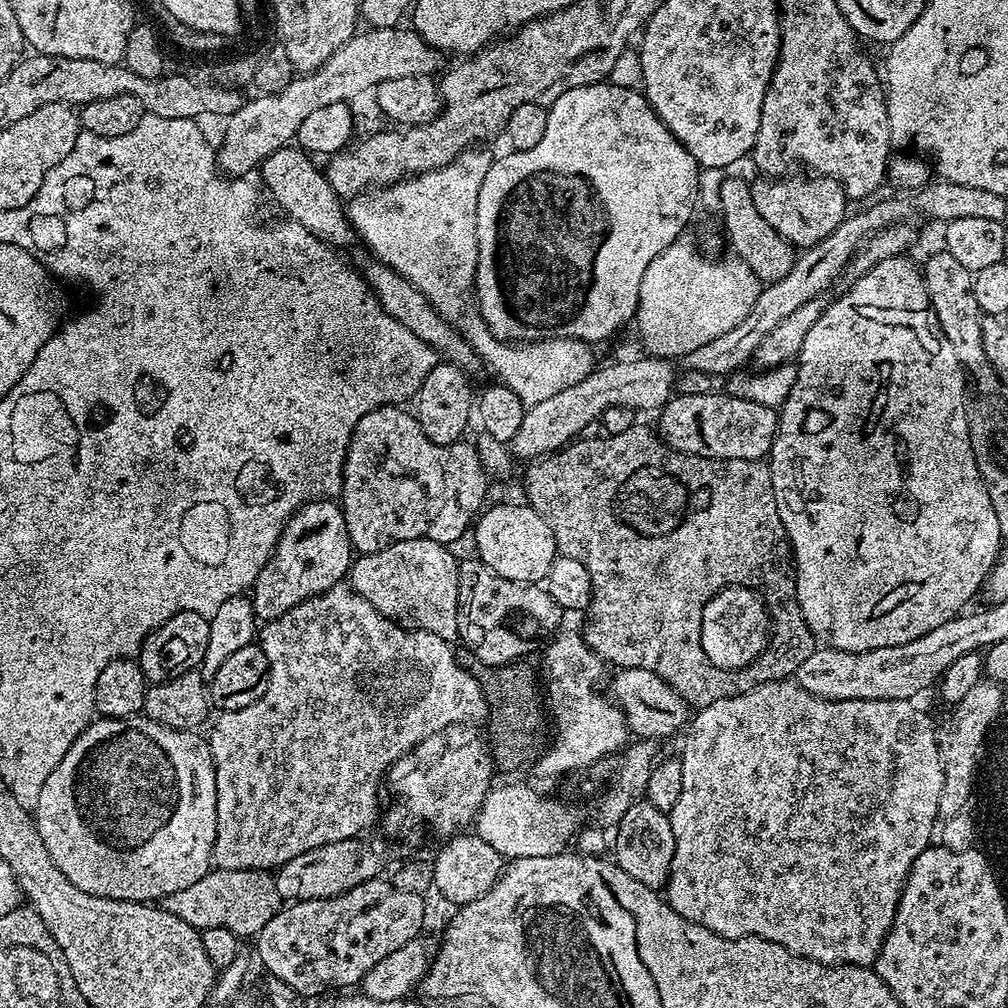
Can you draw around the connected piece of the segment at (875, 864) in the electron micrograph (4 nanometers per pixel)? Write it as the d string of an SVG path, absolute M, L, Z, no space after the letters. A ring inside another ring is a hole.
M795 679L771 680L765 684L760 684L754 690L746 694L738 694L734 698L722 698L722 702L710 702L710 706L699 709L689 719L686 725L684 736L684 749L678 753L678 759L682 766L682 794L678 794L678 802L674 802L674 810L670 813L672 818L672 829L676 839L676 849L674 850L674 862L670 866L670 874L666 885L666 903L675 912L682 914L690 922L698 926L706 926L714 934L722 938L742 938L743 936L757 936L766 938L770 942L778 942L778 946L786 946L799 956L805 956L811 960L817 960L823 964L863 964L872 966L876 963L876 956L880 953L882 942L894 922L896 907L900 901L900 895L904 889L906 878L910 874L910 866L922 850L926 850L934 840L934 833L938 828L938 817L940 816L940 795L942 794L942 782L944 781L944 767L938 754L938 742L936 741L937 729L932 728L932 720L924 712L919 712L915 708L916 704L911 700L823 700L796 683Z

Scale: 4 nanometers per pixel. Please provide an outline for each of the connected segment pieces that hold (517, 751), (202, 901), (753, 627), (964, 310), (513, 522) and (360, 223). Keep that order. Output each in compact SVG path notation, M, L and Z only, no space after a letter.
M469 648L456 652L456 662L478 682L484 700L488 703L488 736L492 763L504 772L516 772L519 768L535 765L550 744L550 720L538 683L538 672L528 662L510 664L483 664Z
M216 868L209 870L198 882L193 882L191 886L186 886L186 890L174 890L174 894L165 896L162 901L163 908L174 918L182 918L190 926L197 930L222 926L228 928L241 938L255 937L257 932L274 918L274 914L279 912L282 907L282 897L276 889L276 877L271 871L251 868L250 870L226 870L225 868Z
M732 585L723 588L718 594L712 596L710 602L703 607L703 614L700 616L700 648L704 649L706 656L710 658L712 665L720 669L736 671L739 668L747 668L755 663L760 653L767 647L770 636L770 617L763 599L751 588L740 585Z
M946 250L939 251L934 253L925 264L922 264L932 309L938 318L938 326L942 330L942 334L946 334L946 342L950 342L950 346L954 346L954 354L958 358L961 368L965 373L972 375L973 372L978 379L984 380L990 376L990 369L986 362L986 350L982 350L981 310L978 301L974 298L973 272L959 264L954 259L954 254L950 254Z
M527 503L485 507L474 524L475 555L494 574L523 584L540 584L550 574L550 562L558 554L554 534Z
M469 150L461 152L454 162L429 172L409 175L395 184L376 186L347 201L346 211L352 222L355 235L368 243L379 263L387 264L402 274L415 288L426 294L428 301L446 317L455 321L464 308L464 299L469 299L476 282L478 266L478 190L490 170L493 153Z

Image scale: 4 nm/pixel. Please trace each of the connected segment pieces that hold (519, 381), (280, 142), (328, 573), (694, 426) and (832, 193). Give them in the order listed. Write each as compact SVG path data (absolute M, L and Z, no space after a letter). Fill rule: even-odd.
M483 322L470 335L470 343L476 355L496 371L495 378L501 385L508 387L521 399L525 406L543 402L553 394L566 390L566 386L574 386L574 382L582 382L592 369L597 367L598 360L593 345L585 340L574 338L554 338L553 340L530 340L527 342L505 342L491 332Z
M369 27L368 32L357 31L344 45L326 60L321 68L297 75L278 94L253 95L245 99L241 108L227 117L224 137L218 140L218 167L225 176L244 178L255 173L260 164L278 149L291 145L302 122L314 110L334 102L352 102L359 92L375 89L377 84L390 82L390 78L435 77L441 71L439 48L424 41L411 27Z
M309 500L288 519L271 558L252 583L250 599L257 621L277 620L286 610L341 583L351 573L353 559L354 549L339 503Z
M711 390L689 396L673 395L659 409L659 416L658 435L676 452L711 460L764 460L772 451L778 412L761 402L734 396L724 390Z
M804 174L801 180L788 180L792 178L756 179L760 180L753 179L751 185L754 206L758 206L758 214L762 214L762 218L766 218L766 222L770 222L770 226L774 226L774 230L786 238L786 242L790 242L800 250L811 248L813 244L822 242L822 238L830 235L844 221L845 215L850 208L850 201L848 195L844 192L843 186L829 176Z

